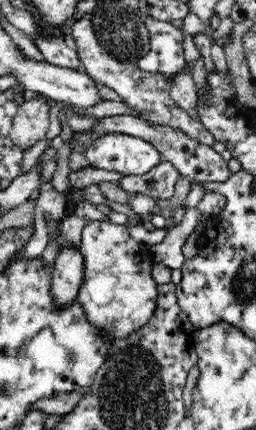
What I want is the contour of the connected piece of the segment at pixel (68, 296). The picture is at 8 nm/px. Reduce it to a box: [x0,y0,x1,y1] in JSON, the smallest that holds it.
[50,250,84,307]

